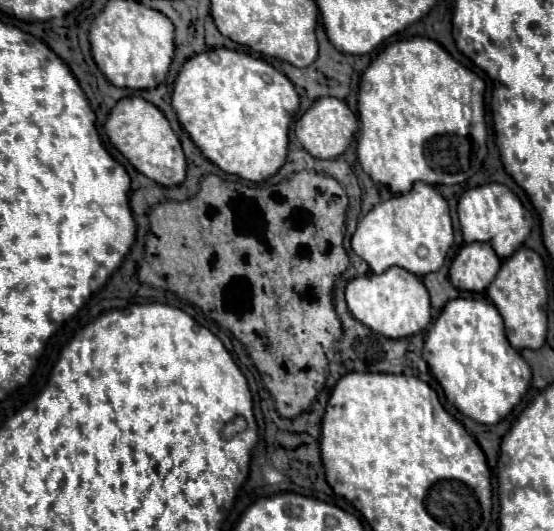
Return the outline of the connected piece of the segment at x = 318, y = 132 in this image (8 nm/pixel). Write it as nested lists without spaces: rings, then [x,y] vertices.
[[[319,98],[319,100],[315,100],[313,106],[295,124],[295,136],[303,144],[303,148],[311,156],[323,158],[323,160],[331,160],[331,158],[341,156],[345,152],[345,148],[349,146],[355,130],[357,130],[357,118],[349,110],[349,106],[339,98]]]

